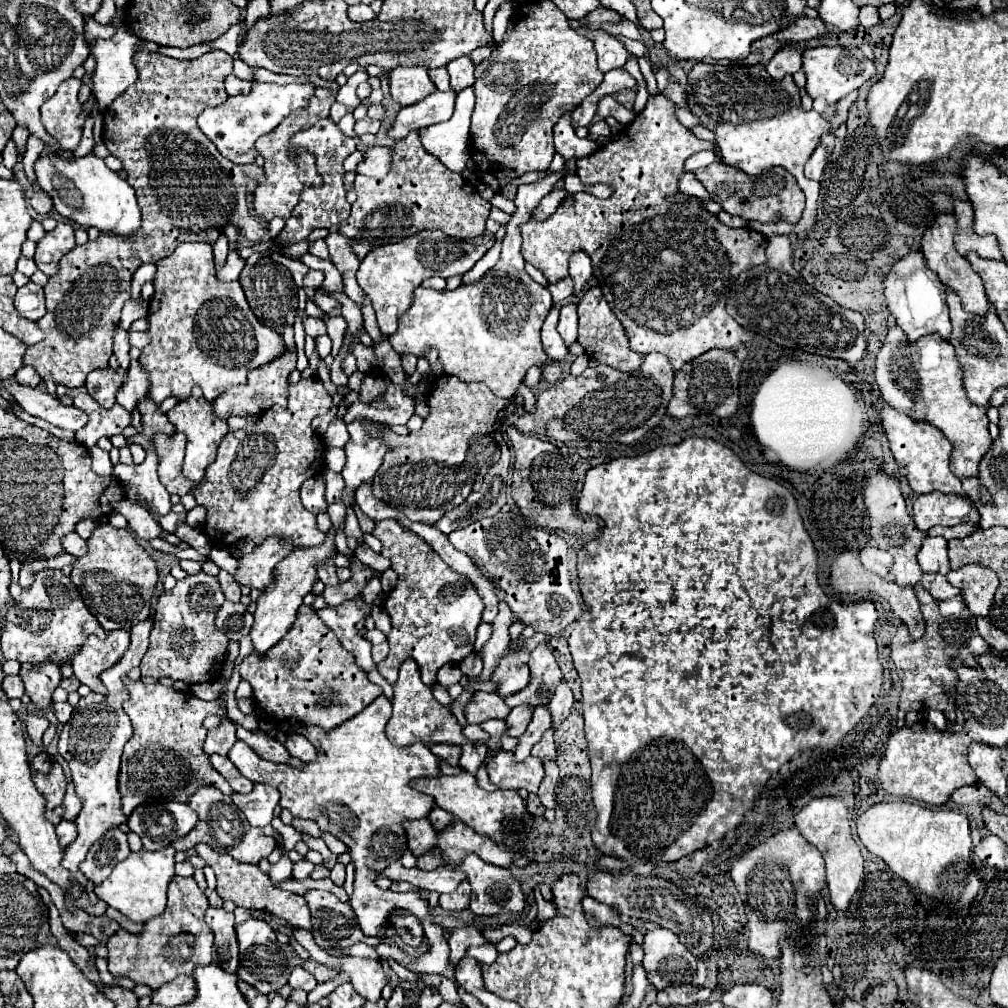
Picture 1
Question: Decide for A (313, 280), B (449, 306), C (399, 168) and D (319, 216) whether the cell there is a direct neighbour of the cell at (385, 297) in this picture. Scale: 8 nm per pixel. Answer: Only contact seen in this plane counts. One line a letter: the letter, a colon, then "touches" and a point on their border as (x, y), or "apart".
A: apart
B: touches (405, 312)
C: touches (415, 234)
D: apart

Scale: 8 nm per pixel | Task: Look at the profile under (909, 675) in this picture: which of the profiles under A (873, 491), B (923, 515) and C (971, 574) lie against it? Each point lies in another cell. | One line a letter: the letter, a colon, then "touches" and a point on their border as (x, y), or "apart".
A: touches (932, 595)
B: apart
C: touches (967, 606)

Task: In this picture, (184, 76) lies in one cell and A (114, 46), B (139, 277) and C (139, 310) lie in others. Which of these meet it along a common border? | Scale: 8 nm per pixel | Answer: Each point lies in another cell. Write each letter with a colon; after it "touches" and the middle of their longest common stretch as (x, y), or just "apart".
A: touches (129, 86)
B: touches (134, 272)
C: touches (120, 312)

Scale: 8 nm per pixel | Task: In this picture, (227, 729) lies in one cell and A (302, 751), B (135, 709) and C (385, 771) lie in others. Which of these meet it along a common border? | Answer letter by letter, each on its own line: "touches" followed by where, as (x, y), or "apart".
A: apart
B: touches (203, 744)
C: touches (230, 747)

